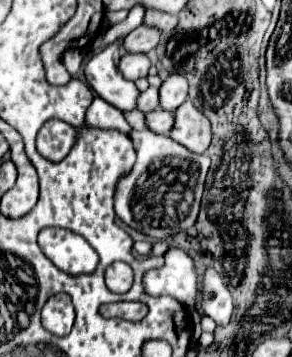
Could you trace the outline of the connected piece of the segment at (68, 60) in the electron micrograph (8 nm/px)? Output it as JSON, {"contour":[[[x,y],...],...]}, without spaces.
{"contour":[[[70,49],[70,51],[64,53],[62,63],[64,63],[64,67],[68,69],[70,75],[76,75],[78,69],[80,69],[80,65],[82,65],[82,59],[84,59],[84,55],[82,55],[80,49]]]}

